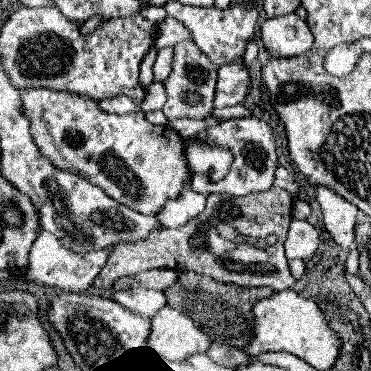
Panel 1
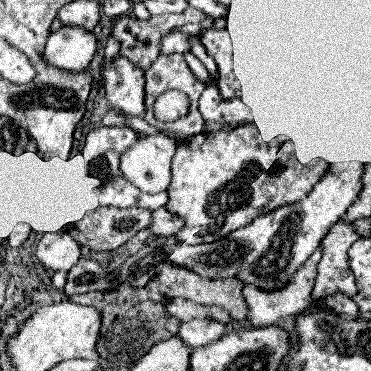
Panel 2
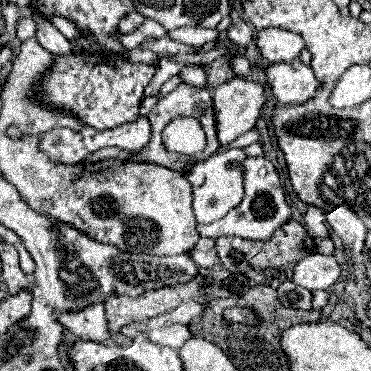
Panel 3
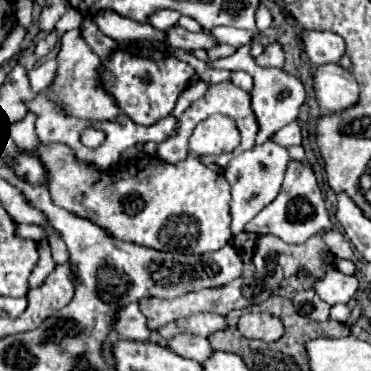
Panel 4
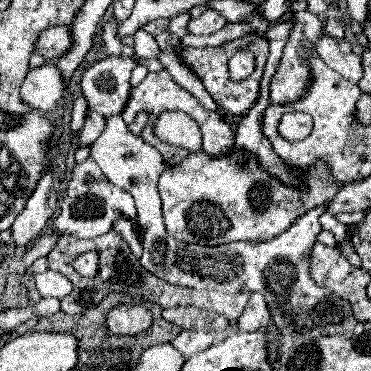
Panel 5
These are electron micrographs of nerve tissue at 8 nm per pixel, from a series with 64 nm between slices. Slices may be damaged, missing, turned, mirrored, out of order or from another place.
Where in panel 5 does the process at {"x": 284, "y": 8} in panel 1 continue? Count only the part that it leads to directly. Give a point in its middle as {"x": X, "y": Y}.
{"x": 54, "y": 42}

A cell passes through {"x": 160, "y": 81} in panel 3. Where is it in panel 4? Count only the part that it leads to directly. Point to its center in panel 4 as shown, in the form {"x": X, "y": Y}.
{"x": 276, "y": 99}

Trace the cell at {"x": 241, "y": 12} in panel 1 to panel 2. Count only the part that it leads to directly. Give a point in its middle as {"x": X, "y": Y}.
{"x": 140, "y": 41}

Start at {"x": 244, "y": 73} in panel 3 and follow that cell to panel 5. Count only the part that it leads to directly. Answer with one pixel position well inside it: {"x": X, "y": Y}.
{"x": 113, "y": 47}

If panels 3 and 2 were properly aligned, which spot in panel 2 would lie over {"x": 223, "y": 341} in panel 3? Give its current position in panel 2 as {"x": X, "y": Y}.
{"x": 139, "y": 342}

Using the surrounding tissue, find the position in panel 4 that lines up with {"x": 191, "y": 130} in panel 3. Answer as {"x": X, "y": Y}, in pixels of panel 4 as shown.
{"x": 225, "y": 128}

